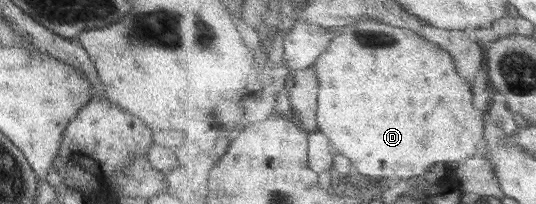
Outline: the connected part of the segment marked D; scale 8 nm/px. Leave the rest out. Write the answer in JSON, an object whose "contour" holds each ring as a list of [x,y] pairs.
{"contour":[[[364,17],[360,19],[357,25],[346,25],[345,27],[339,28],[340,34],[333,36],[331,44],[327,47],[327,51],[319,57],[315,66],[312,66],[315,75],[317,75],[317,79],[319,79],[318,128],[331,140],[334,151],[337,151],[342,156],[349,157],[355,164],[356,169],[359,169],[358,173],[378,181],[378,185],[391,184],[400,179],[404,181],[415,179],[423,175],[425,171],[429,171],[429,167],[433,167],[439,161],[445,163],[448,161],[456,161],[459,163],[479,155],[485,143],[485,112],[473,107],[473,91],[471,91],[471,85],[457,71],[454,58],[445,49],[441,49],[435,43],[427,41],[427,38],[421,37],[416,31],[409,31],[409,28],[403,28],[405,37],[403,39],[397,39],[397,43],[393,43],[392,45],[363,45],[359,41],[359,35],[357,33],[377,31],[373,27],[383,27],[383,23]]]}

